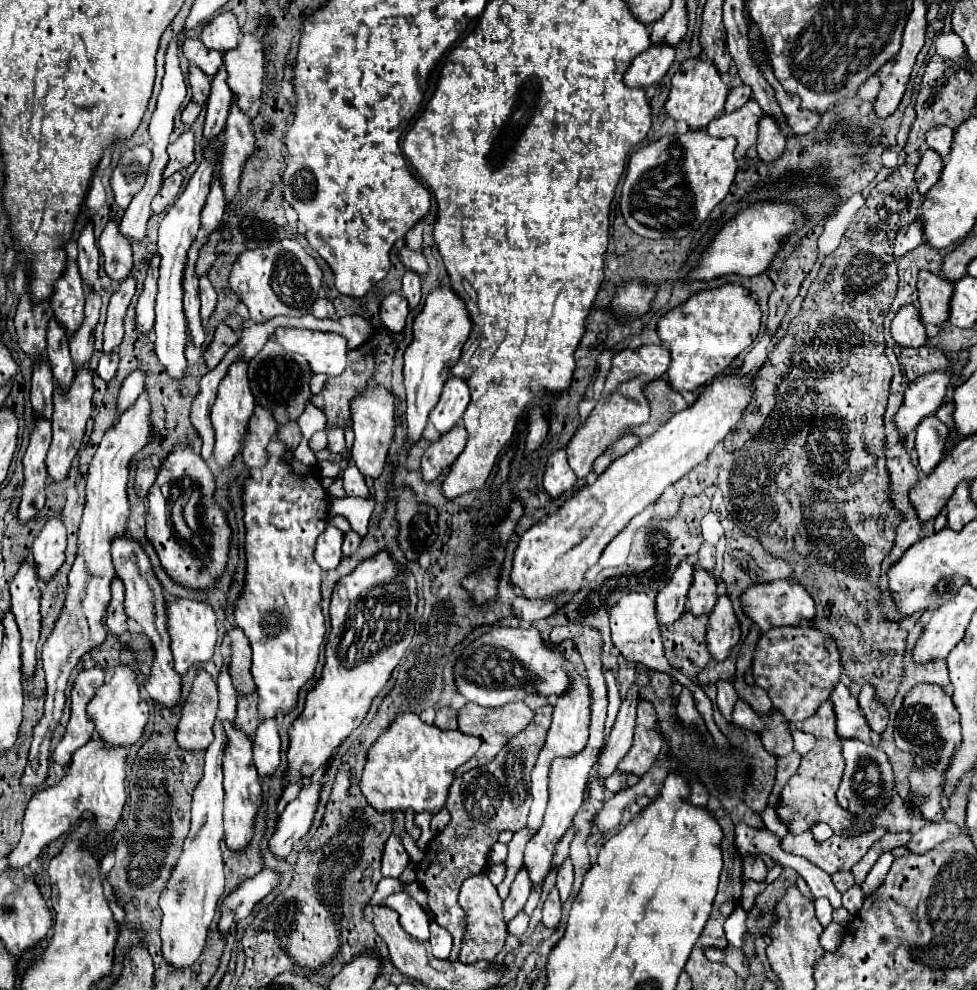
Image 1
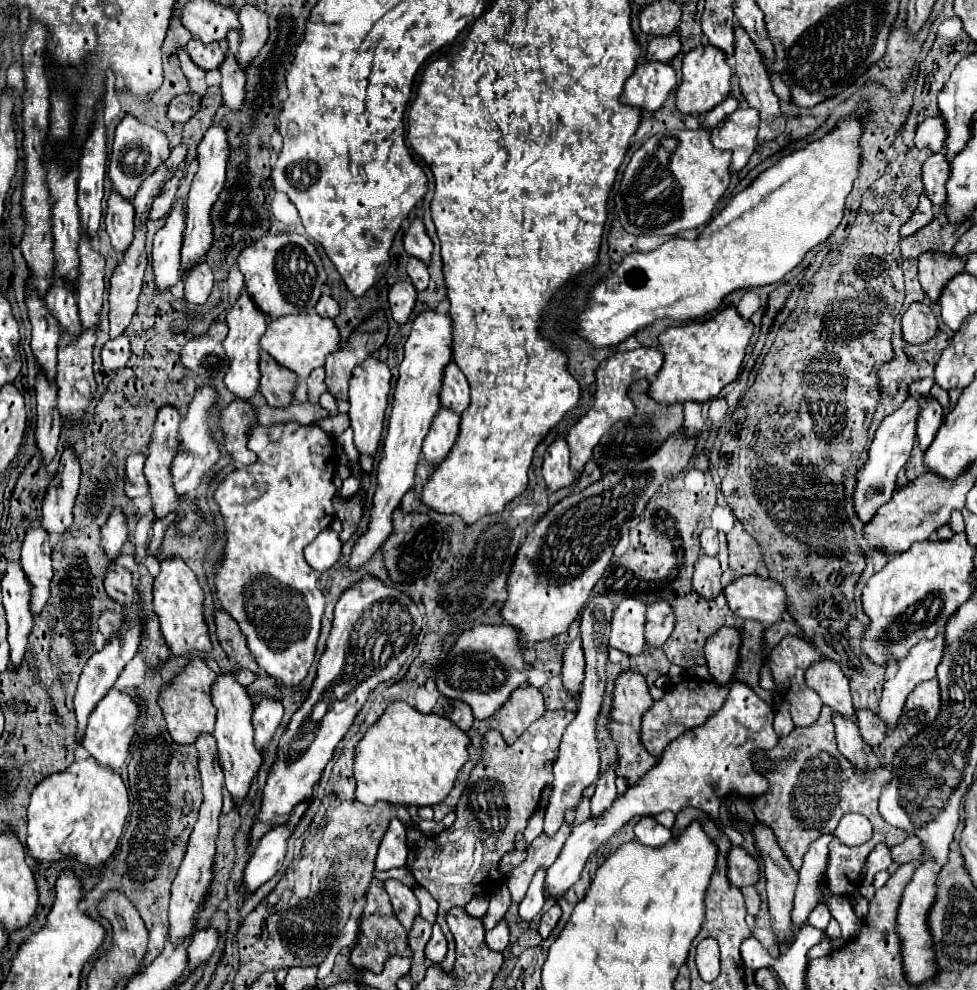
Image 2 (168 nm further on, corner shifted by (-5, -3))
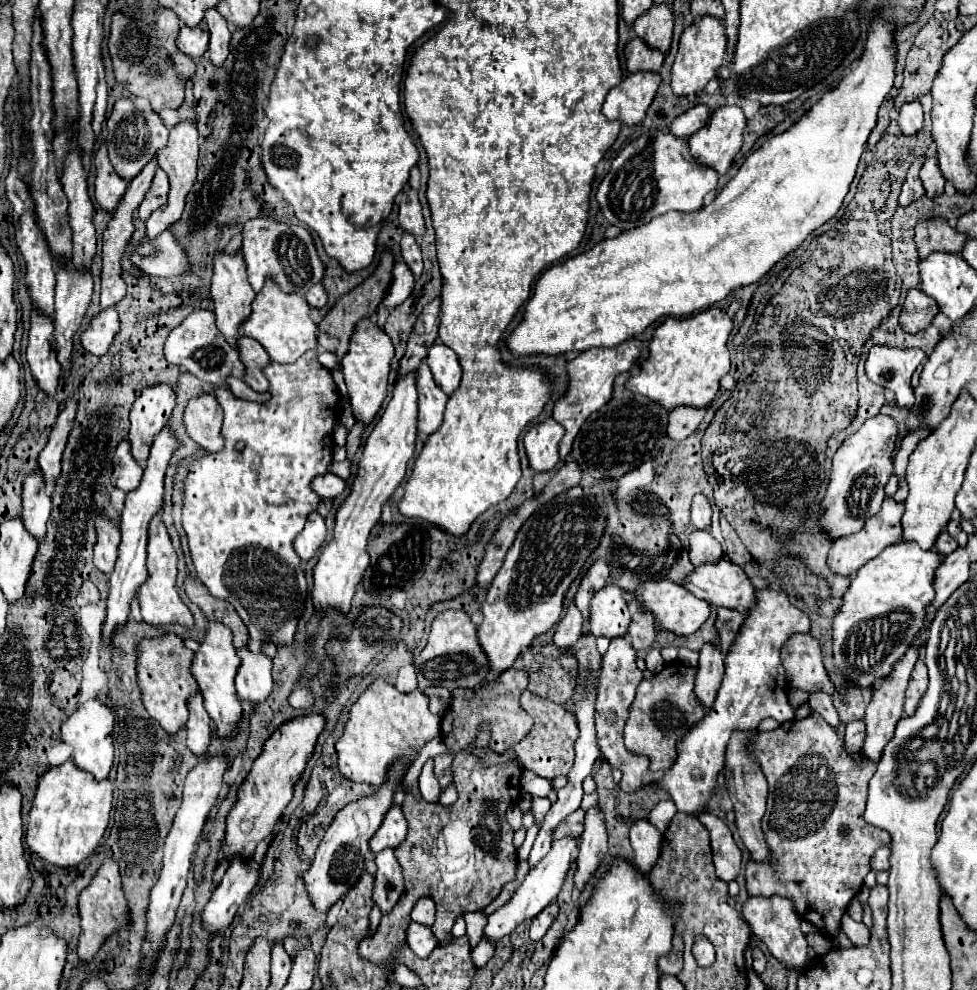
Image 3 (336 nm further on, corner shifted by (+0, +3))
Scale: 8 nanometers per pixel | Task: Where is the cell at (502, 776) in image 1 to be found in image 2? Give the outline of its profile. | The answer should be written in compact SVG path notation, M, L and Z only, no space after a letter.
M545 711L513 745L507 745L497 731L489 731L483 739L483 763L471 775L469 785L457 803L457 821L453 827L427 839L419 829L407 829L409 843L419 843L415 863L409 867L421 887L425 887L439 903L437 921L449 941L447 959L441 963L443 971L451 973L455 965L455 939L449 931L445 915L451 907L465 907L475 895L489 895L493 885L503 883L499 875L501 857L513 849L515 835L525 831L531 815L539 807L539 795L551 783L551 769L543 771L543 763L553 763L561 735L571 723L571 711Z

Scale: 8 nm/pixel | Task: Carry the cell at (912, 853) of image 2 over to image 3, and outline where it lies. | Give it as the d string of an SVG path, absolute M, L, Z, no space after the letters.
M890 845L878 849L878 851L870 857L870 869L876 871L876 873L878 873L878 871L888 871L888 867L890 867L888 857L890 857Z

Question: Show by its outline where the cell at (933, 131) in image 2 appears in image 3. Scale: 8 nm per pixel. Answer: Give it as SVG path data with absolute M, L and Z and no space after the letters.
M918 101L904 103L898 111L898 127L904 135L914 135L922 129L924 123L924 111Z

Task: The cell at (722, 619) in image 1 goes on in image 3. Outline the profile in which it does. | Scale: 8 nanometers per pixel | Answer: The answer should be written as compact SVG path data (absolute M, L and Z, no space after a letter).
M704 645L700 651L700 663L698 663L694 691L706 711L710 711L714 705L722 677L724 677L722 653L716 649L716 645Z

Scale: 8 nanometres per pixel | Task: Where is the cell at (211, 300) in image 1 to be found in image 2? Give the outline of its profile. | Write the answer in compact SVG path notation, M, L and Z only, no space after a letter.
M205 261L199 263L199 267L195 267L195 271L191 271L191 275L187 275L187 279L181 279L181 281L185 285L185 299L189 303L193 305L207 303L207 297L213 287L213 271Z

